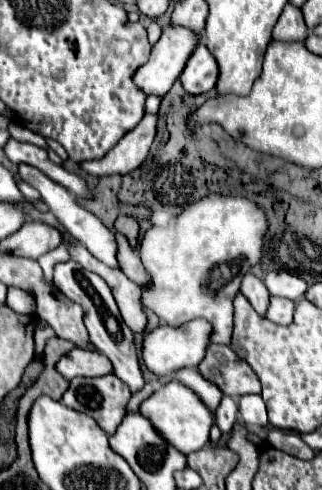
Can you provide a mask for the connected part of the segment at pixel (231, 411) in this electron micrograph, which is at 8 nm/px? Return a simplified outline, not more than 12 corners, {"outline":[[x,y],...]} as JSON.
{"outline":[[225,395],[215,411],[221,433],[237,421],[237,403]]}

